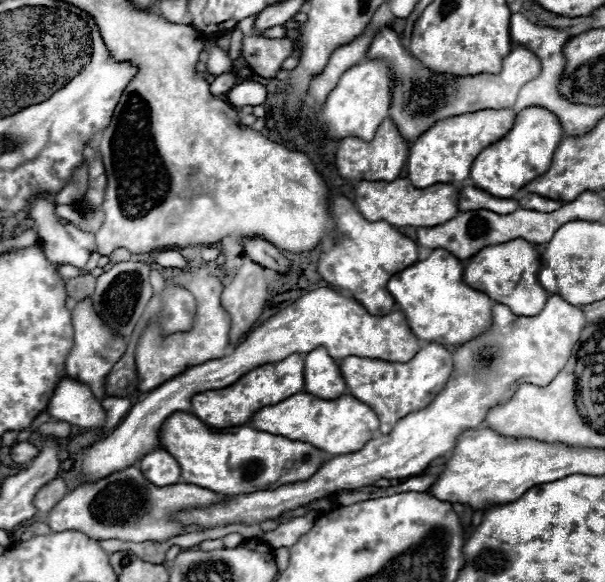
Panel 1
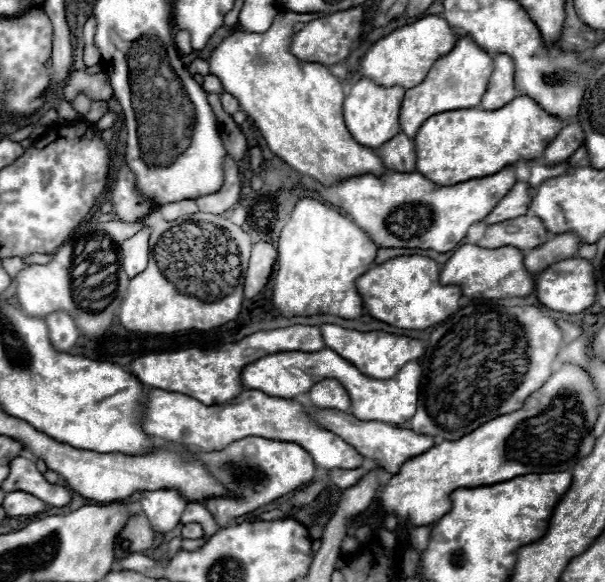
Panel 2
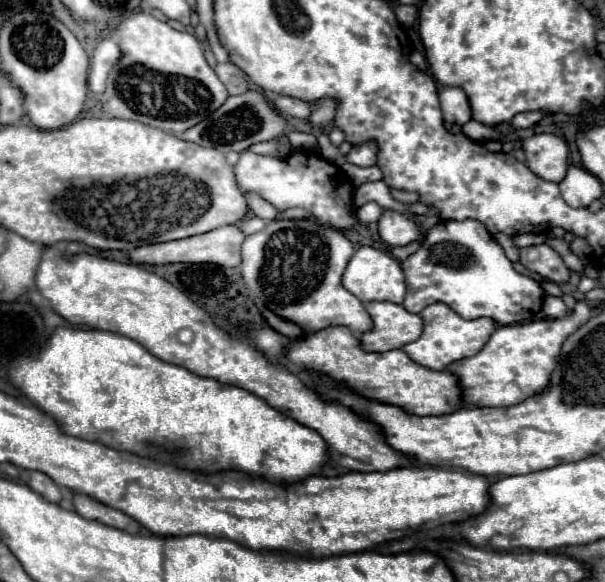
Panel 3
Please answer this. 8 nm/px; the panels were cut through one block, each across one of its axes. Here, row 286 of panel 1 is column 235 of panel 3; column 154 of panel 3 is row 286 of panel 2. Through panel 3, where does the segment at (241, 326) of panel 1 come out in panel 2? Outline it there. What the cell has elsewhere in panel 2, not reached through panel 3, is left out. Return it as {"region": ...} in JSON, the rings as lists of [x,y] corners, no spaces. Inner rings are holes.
{"region":[[[256,242],[252,246],[250,264],[244,280],[244,298],[254,298],[268,284],[274,272],[274,262],[276,262],[276,248],[272,248],[266,242]]]}

